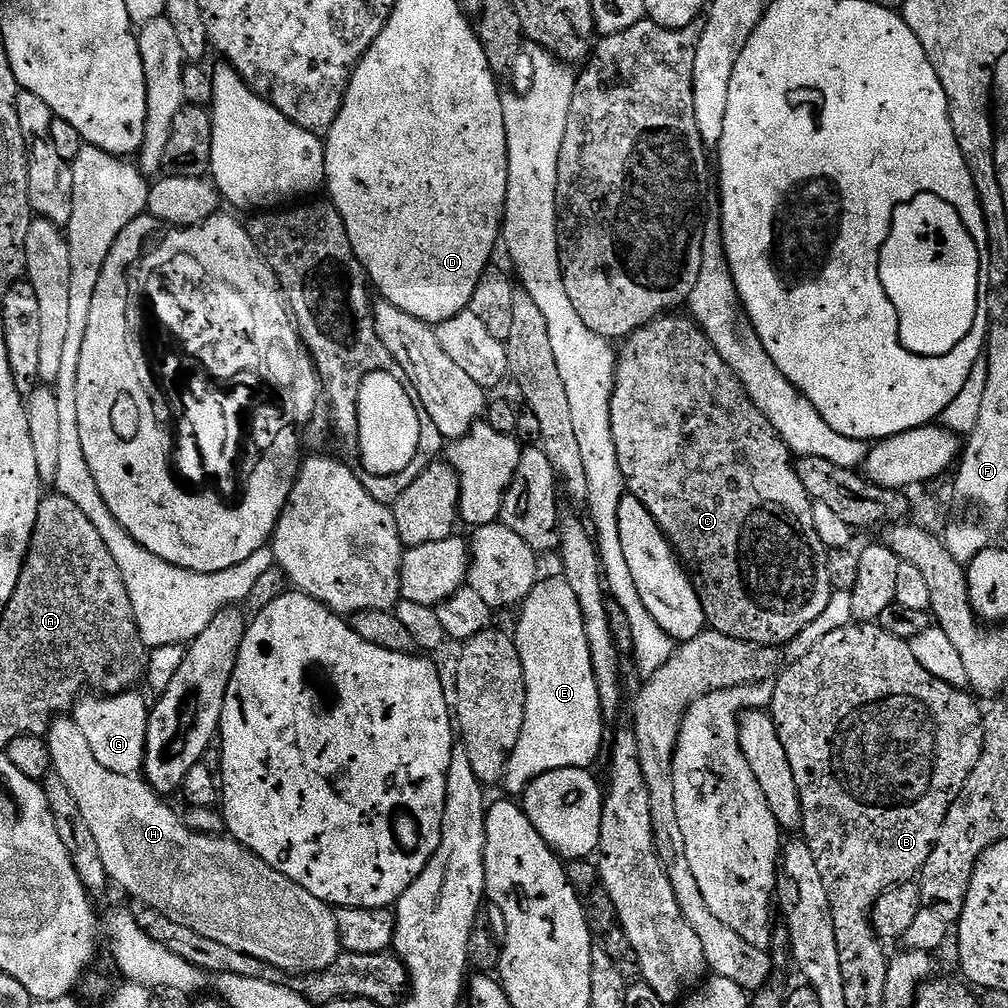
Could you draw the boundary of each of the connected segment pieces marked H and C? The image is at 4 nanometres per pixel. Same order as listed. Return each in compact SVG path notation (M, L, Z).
M75 719L53 720L46 739L52 772L66 782L66 790L70 790L74 802L78 802L78 810L82 810L82 818L86 818L86 826L90 826L94 842L98 842L98 854L102 858L102 866L106 866L109 881L129 892L137 900L137 905L158 910L158 914L170 918L170 922L187 926L189 930L202 934L202 938L211 938L214 942L222 942L222 946L230 946L230 950L242 950L242 954L265 960L284 974L325 972L340 956L342 949L335 911L314 898L310 890L287 880L281 872L274 870L274 866L262 862L237 840L223 835L192 833L168 805L169 801L161 798L143 779L106 770L106 766L94 758Z
M665 314L642 326L627 340L619 345L616 358L616 381L610 402L610 430L614 438L614 450L618 454L618 466L622 470L624 487L658 522L663 530L664 537L672 543L672 551L680 557L687 573L692 578L692 585L698 594L698 602L702 602L702 610L708 619L707 627L713 632L721 632L735 640L757 646L786 646L822 610L826 610L826 602L834 595L830 586L830 577L826 574L827 551L818 538L818 530L814 530L814 514L812 506L814 501L806 494L806 486L796 473L794 454L786 446L786 442L770 426L770 422L754 406L754 402L744 393L739 380L734 373L722 362L718 350L706 338L706 334L696 325L695 320L687 315Z

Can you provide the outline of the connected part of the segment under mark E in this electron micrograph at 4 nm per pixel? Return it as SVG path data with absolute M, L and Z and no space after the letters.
M563 575L544 579L537 579L534 590L524 599L514 631L526 674L526 718L502 781L508 794L524 793L533 778L559 768L591 769L592 751L604 740L606 721L600 713L578 598L574 598Z

